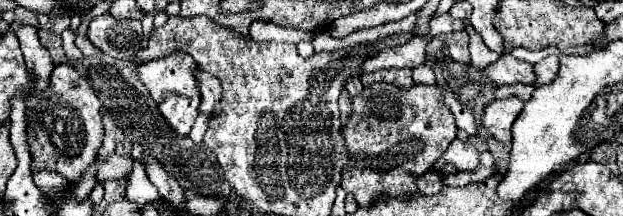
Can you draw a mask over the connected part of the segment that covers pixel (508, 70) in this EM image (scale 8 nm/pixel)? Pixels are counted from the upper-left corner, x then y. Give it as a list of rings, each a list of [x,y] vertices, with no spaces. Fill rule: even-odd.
[[[502,53],[502,57],[488,65],[482,75],[494,83],[494,85],[516,85],[516,83],[524,83],[524,85],[532,85],[534,83],[534,73],[532,73],[532,65],[520,59],[514,59],[510,53]]]

